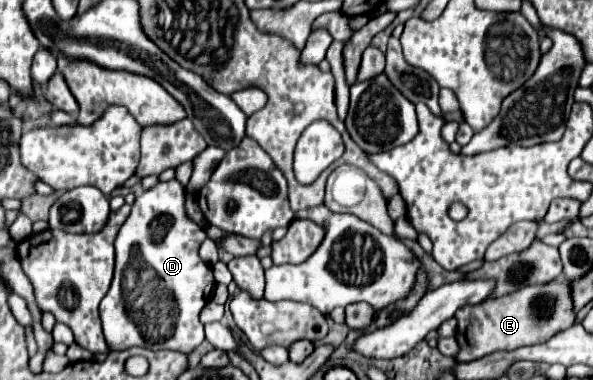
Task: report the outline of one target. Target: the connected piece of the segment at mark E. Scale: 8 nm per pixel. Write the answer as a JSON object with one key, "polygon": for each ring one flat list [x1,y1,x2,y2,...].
{"polygon":[[554,280,542,286,520,288,510,296,488,300,476,306,464,306,462,310,458,310,456,340,460,344,460,354,456,356,456,360,470,362,496,350,514,350,520,346,544,344,560,330,570,328,576,314,570,308,570,288,566,288,566,284,568,282]]}

